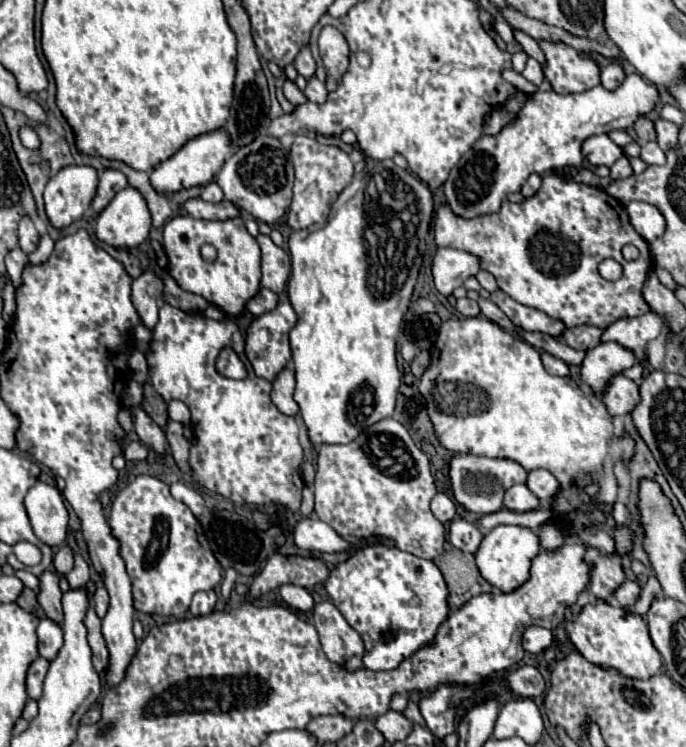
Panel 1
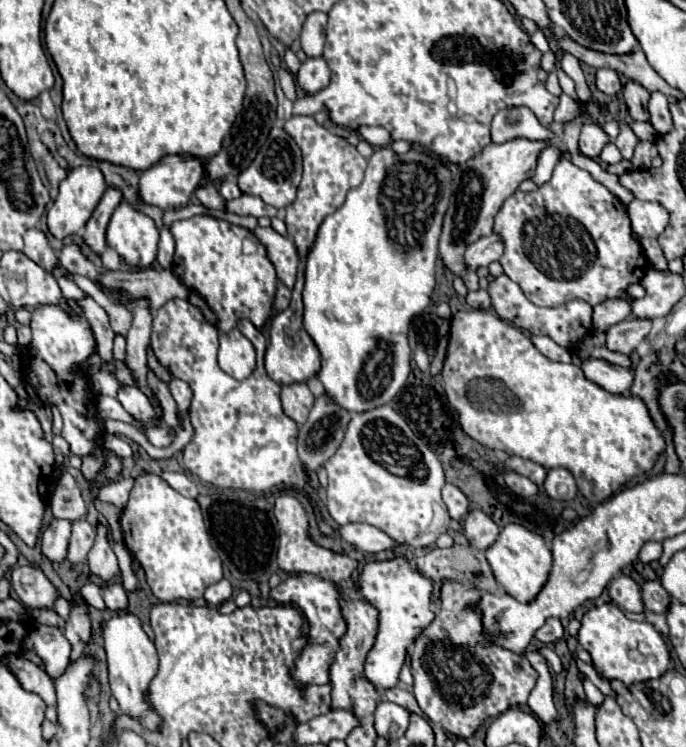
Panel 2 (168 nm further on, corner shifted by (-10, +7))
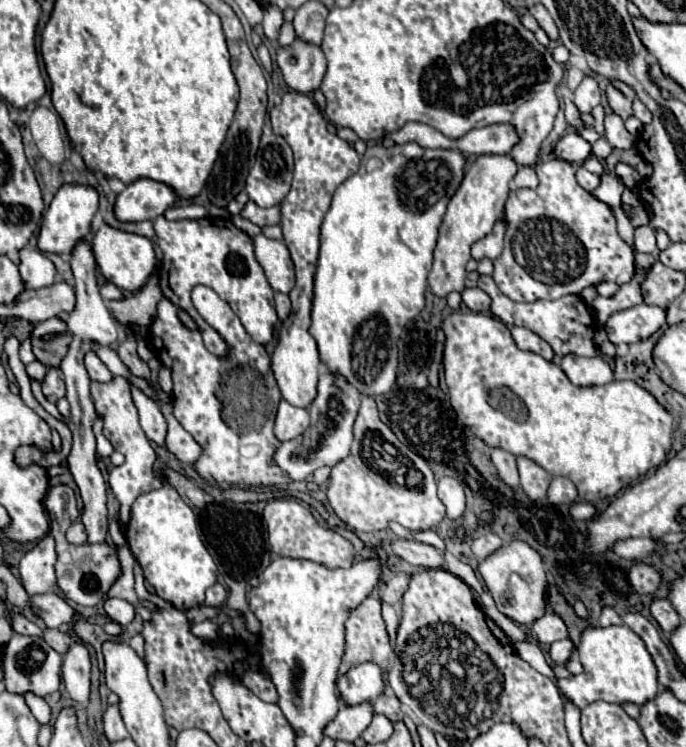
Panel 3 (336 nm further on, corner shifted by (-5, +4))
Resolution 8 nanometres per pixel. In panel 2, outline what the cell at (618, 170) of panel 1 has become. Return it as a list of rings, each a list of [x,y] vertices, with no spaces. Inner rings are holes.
[[[622,121],[622,131],[620,131],[620,135],[614,139],[614,145],[620,149],[620,153],[622,153],[622,157],[624,157],[626,161],[632,159],[634,149],[636,149],[636,145],[638,145],[638,139],[636,139],[636,135],[632,133],[632,129],[630,129],[624,121]]]

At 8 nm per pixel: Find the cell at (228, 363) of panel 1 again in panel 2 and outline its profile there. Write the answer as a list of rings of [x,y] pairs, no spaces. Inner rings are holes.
[[[194,215],[190,219],[174,221],[172,235],[176,241],[172,269],[188,289],[200,293],[218,315],[220,369],[234,379],[250,377],[256,369],[254,347],[244,335],[240,335],[240,331],[236,329],[236,321],[248,319],[260,329],[272,311],[272,295],[276,293],[276,271],[266,255],[266,247],[260,245],[254,253],[244,253],[244,241],[254,239],[254,233],[210,215]]]

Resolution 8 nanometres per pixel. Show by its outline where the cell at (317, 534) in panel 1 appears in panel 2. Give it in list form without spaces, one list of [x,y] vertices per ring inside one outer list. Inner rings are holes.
[[[346,523],[336,529],[336,535],[342,543],[348,543],[366,553],[378,553],[382,549],[396,547],[396,541],[384,535],[380,529],[364,523]]]

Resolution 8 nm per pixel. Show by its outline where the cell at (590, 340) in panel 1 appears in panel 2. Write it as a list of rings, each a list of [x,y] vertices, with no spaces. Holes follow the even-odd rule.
[[[624,299],[600,303],[600,305],[596,305],[596,309],[592,313],[592,327],[594,327],[594,331],[604,333],[612,325],[630,317],[630,311],[632,311],[632,307],[630,307],[630,303],[624,303]]]

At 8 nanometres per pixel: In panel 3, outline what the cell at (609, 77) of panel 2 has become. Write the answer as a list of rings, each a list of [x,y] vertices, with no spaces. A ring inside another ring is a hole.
[[[585,76],[583,82],[579,84],[579,88],[575,90],[575,98],[573,98],[573,104],[577,106],[577,110],[581,114],[589,114],[597,104],[601,102],[601,92],[599,92],[599,86],[593,78]]]

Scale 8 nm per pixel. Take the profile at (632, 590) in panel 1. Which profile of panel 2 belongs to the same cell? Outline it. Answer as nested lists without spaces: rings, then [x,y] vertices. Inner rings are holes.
[[[646,581],[642,585],[642,603],[644,603],[646,611],[662,613],[662,611],[666,611],[666,607],[670,603],[670,595],[668,595],[668,591],[664,591],[660,581]]]

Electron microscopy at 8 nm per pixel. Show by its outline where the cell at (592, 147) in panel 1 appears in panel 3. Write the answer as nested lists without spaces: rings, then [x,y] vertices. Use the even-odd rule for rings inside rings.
[[[565,134],[553,148],[553,154],[571,164],[583,164],[591,156],[591,146],[579,134]]]

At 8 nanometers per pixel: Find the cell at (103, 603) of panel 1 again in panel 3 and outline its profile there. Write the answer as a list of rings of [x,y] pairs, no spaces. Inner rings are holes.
[[[109,598],[105,600],[105,612],[111,620],[119,622],[121,626],[129,624],[133,618],[135,618],[135,606],[125,602],[125,600],[119,600],[119,598]]]

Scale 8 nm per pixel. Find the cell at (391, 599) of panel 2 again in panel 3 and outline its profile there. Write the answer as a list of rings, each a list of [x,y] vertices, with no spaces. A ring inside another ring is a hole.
[[[373,662],[359,664],[337,678],[339,700],[347,706],[379,698],[383,690],[383,672]]]

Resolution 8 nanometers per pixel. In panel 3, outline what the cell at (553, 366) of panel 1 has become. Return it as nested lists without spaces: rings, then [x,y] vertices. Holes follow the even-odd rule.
[[[513,326],[513,328],[511,328],[511,336],[513,336],[515,344],[517,344],[521,350],[529,350],[529,352],[535,352],[535,354],[547,358],[547,360],[553,360],[553,350],[551,350],[551,346],[549,346],[545,340],[541,340],[535,332],[531,332],[531,330],[527,330],[527,328],[517,328],[517,326]]]

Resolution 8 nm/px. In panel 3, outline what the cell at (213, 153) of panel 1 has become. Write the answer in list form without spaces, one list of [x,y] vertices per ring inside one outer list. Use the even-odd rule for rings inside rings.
[[[141,178],[125,186],[115,202],[115,218],[119,222],[155,220],[177,200],[175,192],[155,180]]]

